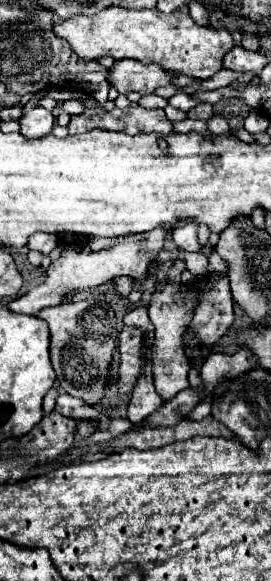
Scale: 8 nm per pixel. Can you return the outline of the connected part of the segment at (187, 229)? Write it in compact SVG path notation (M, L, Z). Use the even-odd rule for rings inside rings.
M192 222L176 228L176 230L172 232L172 238L174 238L176 246L178 246L180 250L186 250L186 252L200 252L202 246L200 246L200 242L198 242L196 230L198 230L198 226L192 224Z

